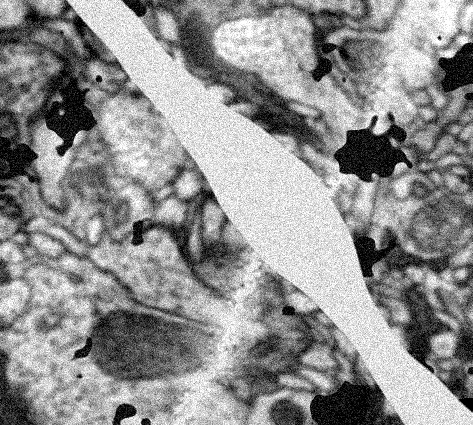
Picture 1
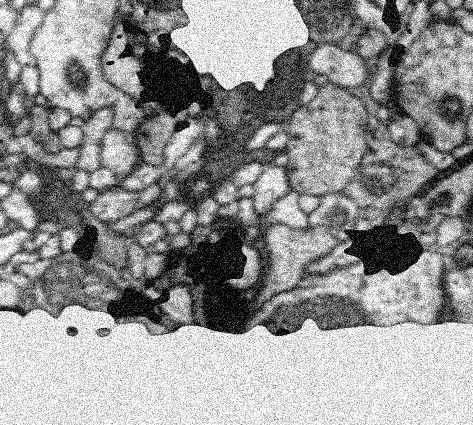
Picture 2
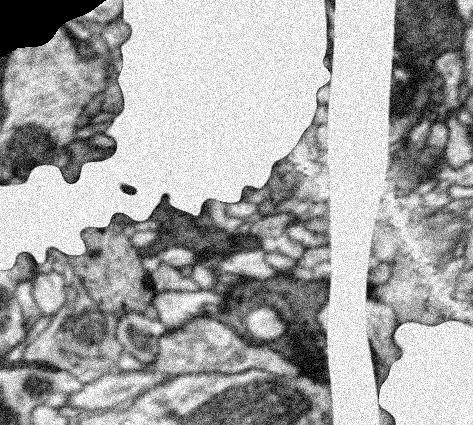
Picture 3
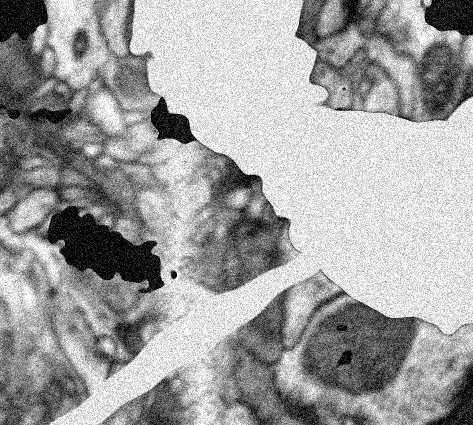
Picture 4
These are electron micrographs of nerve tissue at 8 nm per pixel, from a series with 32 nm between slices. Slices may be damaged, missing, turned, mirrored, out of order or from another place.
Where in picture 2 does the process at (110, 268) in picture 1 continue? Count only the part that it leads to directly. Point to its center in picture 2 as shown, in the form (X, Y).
(288, 250)

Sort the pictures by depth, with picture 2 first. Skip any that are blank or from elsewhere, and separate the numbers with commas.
2, 3, 4, 1

